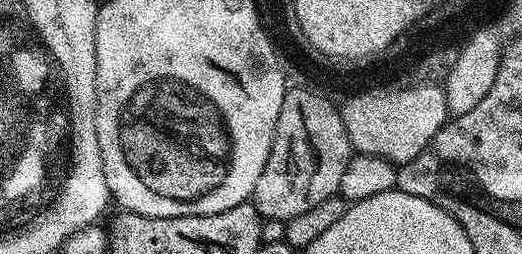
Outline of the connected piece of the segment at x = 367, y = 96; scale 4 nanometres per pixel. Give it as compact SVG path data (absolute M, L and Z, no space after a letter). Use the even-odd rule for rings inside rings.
M438 85L399 86L396 91L362 91L340 110L350 146L357 154L384 157L401 165L412 161L448 121L446 92Z

